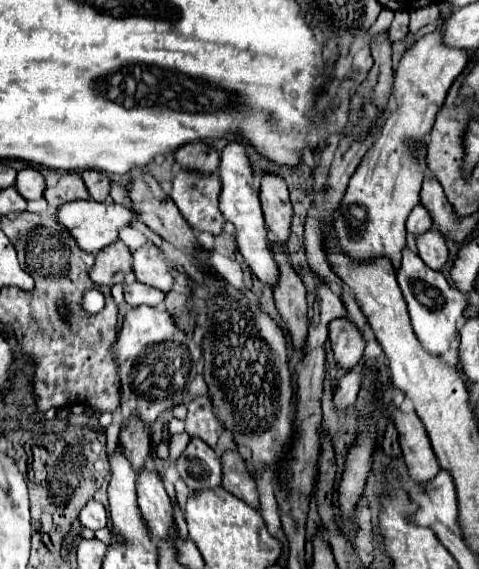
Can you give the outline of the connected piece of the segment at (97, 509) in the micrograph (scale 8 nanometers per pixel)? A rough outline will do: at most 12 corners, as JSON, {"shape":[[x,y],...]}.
{"shape":[[90,499],[78,519],[96,531],[108,521],[104,505]]}

